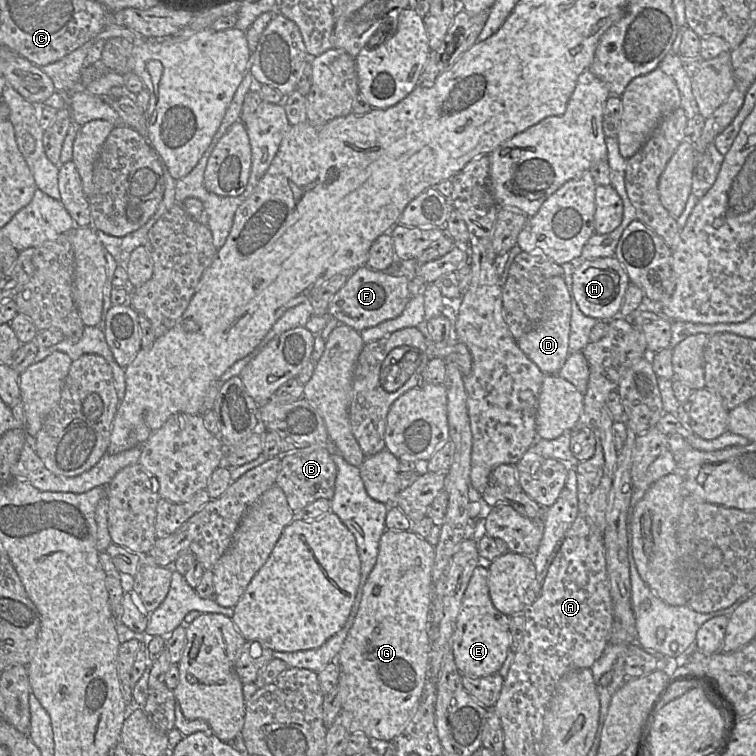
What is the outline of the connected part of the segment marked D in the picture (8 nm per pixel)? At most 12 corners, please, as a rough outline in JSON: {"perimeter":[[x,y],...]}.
{"perimeter":[[547,281],[536,327],[517,340],[545,375],[569,356],[572,293]]}

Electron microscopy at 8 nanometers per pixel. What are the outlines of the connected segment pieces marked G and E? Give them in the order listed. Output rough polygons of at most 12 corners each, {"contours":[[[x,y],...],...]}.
{"contours":[[[386,529],[336,662],[349,733],[391,741],[429,662],[435,547]],[[474,569],[451,637],[460,673],[498,674],[510,617],[494,607]]]}

